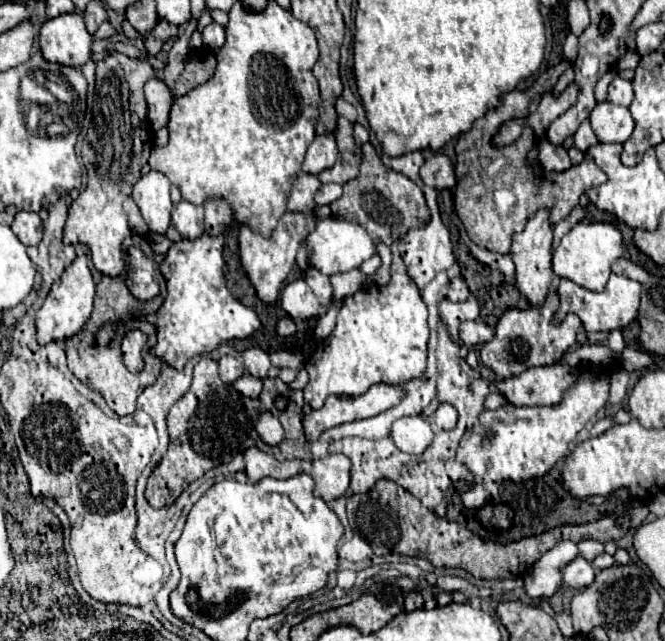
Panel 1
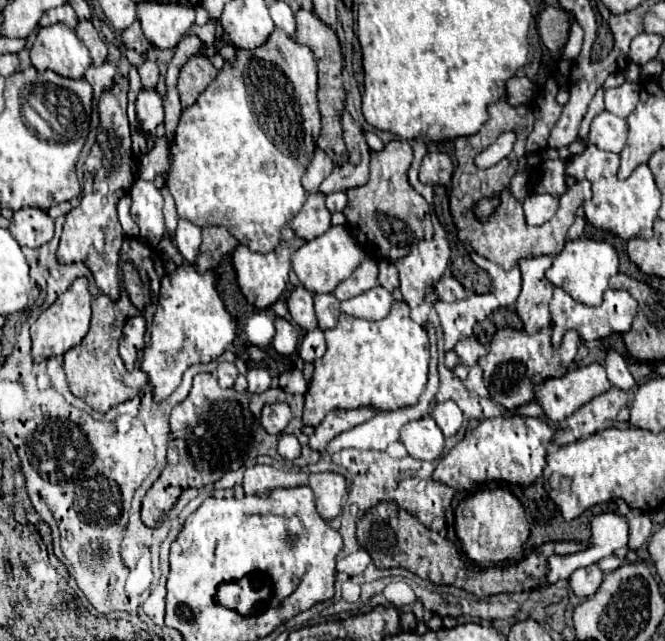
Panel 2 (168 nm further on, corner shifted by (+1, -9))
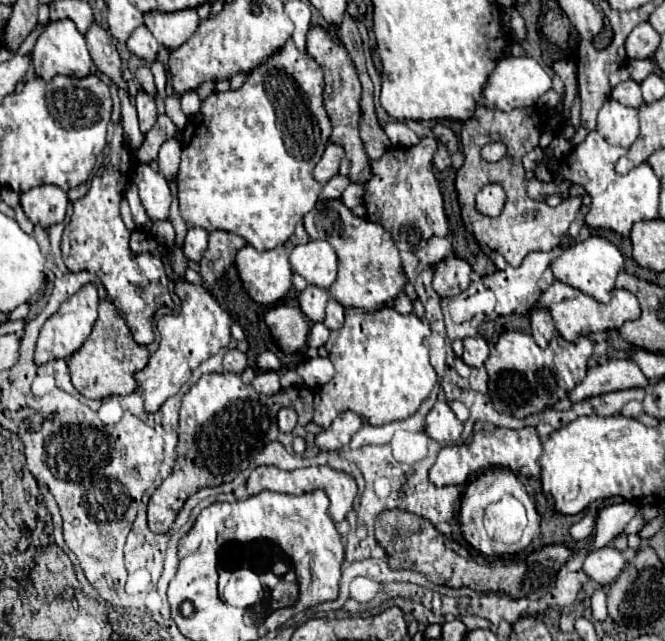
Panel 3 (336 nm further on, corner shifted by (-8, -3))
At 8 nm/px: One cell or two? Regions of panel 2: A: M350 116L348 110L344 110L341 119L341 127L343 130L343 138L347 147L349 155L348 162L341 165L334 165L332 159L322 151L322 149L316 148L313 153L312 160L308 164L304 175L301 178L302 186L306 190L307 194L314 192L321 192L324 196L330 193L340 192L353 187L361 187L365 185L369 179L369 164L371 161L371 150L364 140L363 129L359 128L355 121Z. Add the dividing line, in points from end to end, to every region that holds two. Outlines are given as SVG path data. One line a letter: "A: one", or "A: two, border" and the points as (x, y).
A: two, border (334, 165), (320, 183), (319, 191)

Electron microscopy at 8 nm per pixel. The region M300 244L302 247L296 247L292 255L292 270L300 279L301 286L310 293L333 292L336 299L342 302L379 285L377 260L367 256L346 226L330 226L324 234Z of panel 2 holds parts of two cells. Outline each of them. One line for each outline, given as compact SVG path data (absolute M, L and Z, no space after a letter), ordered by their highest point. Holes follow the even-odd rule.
M330 226L324 234L312 241L302 241L300 249L296 247L292 255L292 270L301 281L301 286L310 293L331 293L345 279L349 279L364 262L367 253L360 247L356 239L352 238L346 226Z
M365 257L364 262L356 268L356 271L352 272L349 279L345 279L334 289L333 295L339 302L342 302L376 287L379 285L378 269L375 258Z

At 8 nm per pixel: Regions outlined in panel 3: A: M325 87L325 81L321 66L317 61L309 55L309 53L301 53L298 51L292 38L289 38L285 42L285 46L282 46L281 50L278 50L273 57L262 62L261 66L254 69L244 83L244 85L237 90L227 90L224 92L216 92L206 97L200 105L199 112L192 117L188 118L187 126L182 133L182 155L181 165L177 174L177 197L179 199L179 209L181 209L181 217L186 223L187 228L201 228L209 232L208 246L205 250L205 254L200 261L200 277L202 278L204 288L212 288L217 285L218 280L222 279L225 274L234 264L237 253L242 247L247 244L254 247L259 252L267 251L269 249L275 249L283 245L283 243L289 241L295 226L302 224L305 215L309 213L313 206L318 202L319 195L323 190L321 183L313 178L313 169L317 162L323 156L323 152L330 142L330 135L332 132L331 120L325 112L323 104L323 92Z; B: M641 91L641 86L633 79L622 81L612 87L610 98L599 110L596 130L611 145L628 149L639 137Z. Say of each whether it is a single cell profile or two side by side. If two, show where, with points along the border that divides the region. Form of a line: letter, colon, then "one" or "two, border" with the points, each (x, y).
A: two, border (209, 232), (218, 229), (227, 230), (238, 234), (248, 243)
B: two, border (609, 98), (613, 98), (626, 106), (639, 107)

